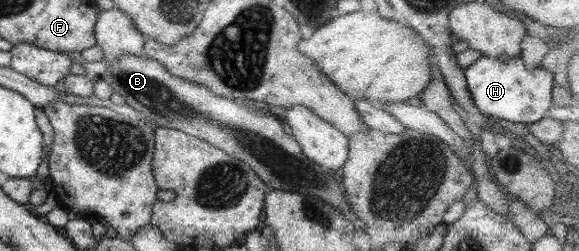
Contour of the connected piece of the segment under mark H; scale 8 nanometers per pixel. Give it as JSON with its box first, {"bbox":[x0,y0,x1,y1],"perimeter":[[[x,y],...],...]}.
{"bbox":[463,56,552,124],"perimeter":[[[480,56],[463,70],[463,75],[476,110],[490,118],[530,124],[544,118],[552,105],[552,75],[541,66],[526,70],[519,56],[511,60]]]}

